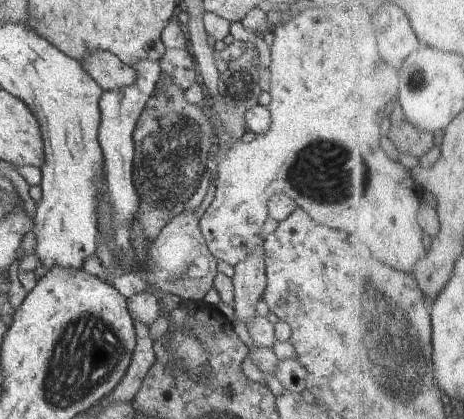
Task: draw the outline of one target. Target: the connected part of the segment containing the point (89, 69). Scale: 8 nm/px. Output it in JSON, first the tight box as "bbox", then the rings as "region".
{"bbox":[80,49,136,91],"region":[[[94,49],[80,64],[103,91],[121,89],[131,85],[136,78],[135,70],[131,66],[102,49]]]}

